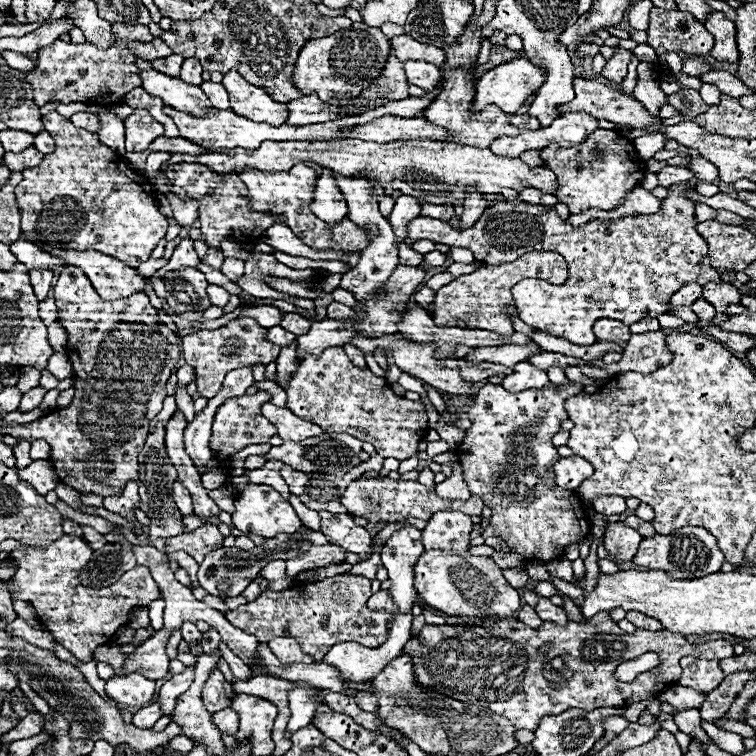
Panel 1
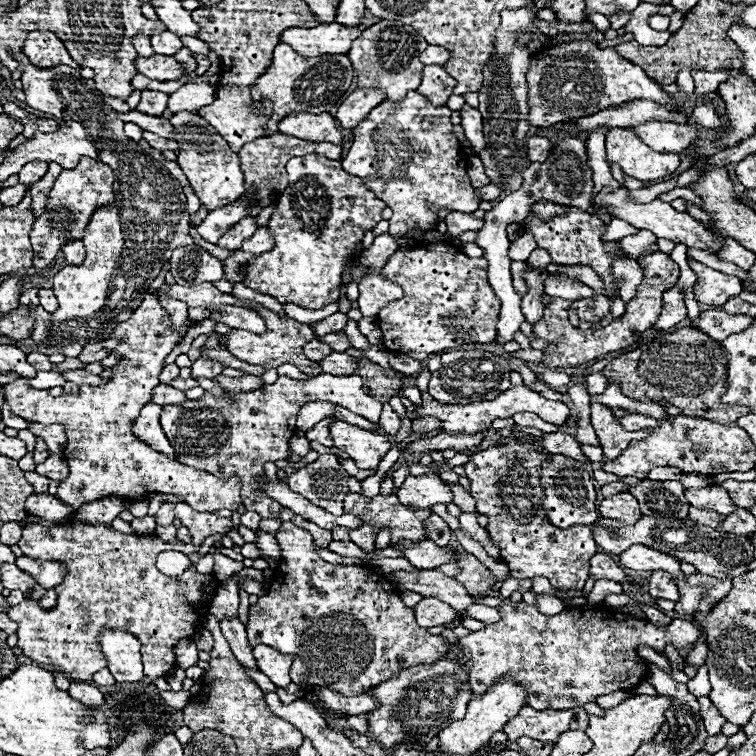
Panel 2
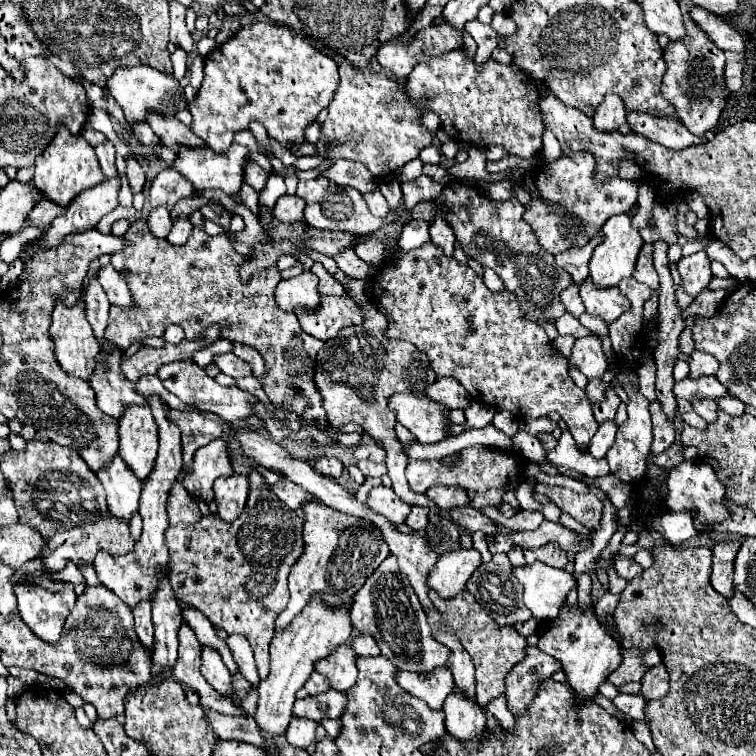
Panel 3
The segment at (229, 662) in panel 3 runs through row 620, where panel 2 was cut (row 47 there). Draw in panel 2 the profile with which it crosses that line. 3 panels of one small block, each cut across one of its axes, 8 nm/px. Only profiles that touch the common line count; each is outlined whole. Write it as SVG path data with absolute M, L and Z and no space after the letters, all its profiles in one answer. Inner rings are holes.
M182 36L182 44L188 48L188 50L192 50L192 52L196 52L196 54L208 54L210 52L210 46L208 44L204 44L200 38L188 38L188 36Z

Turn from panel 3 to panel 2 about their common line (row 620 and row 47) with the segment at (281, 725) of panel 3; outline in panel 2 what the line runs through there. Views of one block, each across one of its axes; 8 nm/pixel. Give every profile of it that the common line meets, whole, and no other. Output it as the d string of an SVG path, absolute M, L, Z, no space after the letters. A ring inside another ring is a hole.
M322 24L316 28L288 28L280 34L280 42L288 42L298 54L348 54L350 44L362 34L362 28L342 24Z

